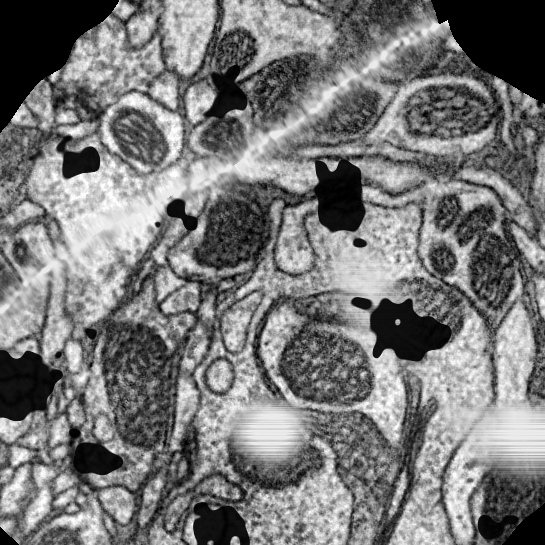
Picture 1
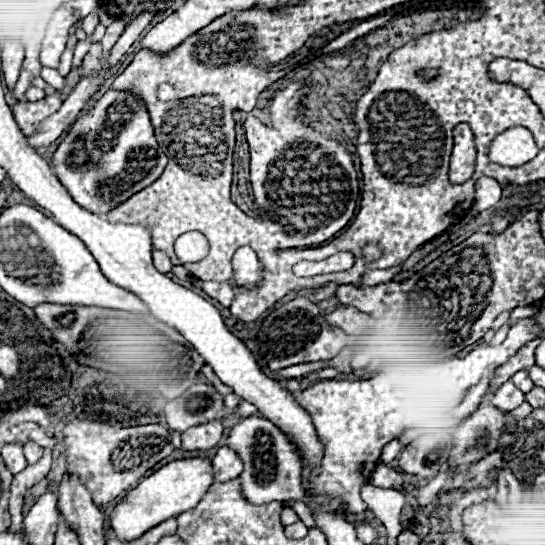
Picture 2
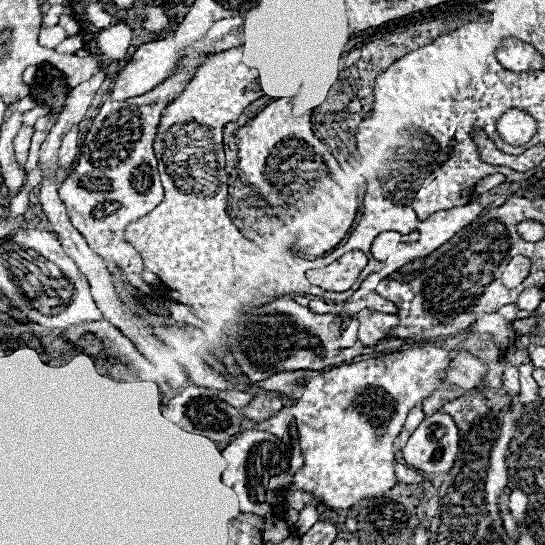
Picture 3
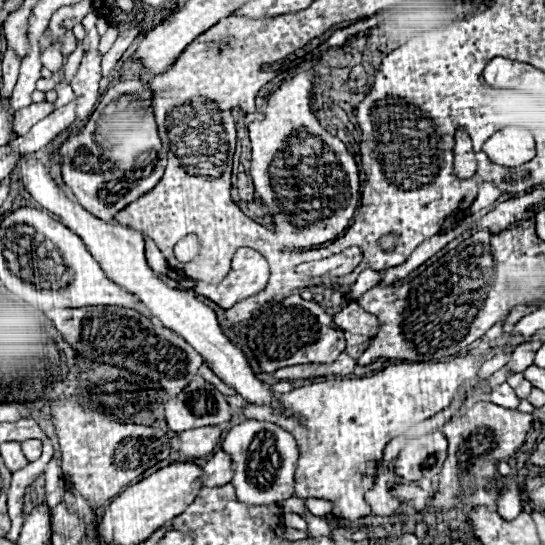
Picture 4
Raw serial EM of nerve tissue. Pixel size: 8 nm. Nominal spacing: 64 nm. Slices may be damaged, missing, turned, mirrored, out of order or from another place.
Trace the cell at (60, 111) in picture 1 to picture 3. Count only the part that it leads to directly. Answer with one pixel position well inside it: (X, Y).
(308, 516)

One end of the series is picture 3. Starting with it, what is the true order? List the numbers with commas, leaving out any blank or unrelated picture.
3, 1, 4, 2

